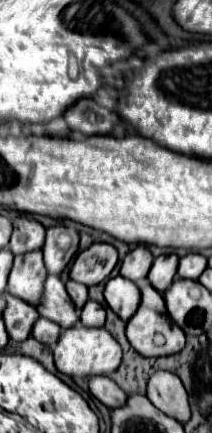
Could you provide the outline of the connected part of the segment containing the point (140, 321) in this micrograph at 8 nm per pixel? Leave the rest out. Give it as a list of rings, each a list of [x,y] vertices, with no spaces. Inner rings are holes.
[[[147,279],[137,281],[137,285],[139,285],[139,291],[141,291],[141,305],[139,305],[139,309],[135,311],[135,315],[127,321],[127,339],[129,339],[129,343],[131,343],[141,355],[145,355],[145,357],[179,353],[179,351],[183,349],[183,345],[185,345],[185,333],[183,333],[183,329],[181,329],[177,323],[173,323],[173,319],[169,317],[163,295],[161,295]],[[157,333],[161,333],[161,335],[165,337],[165,345],[161,345],[161,347],[157,347],[157,345],[153,343],[153,337],[155,337]]]

